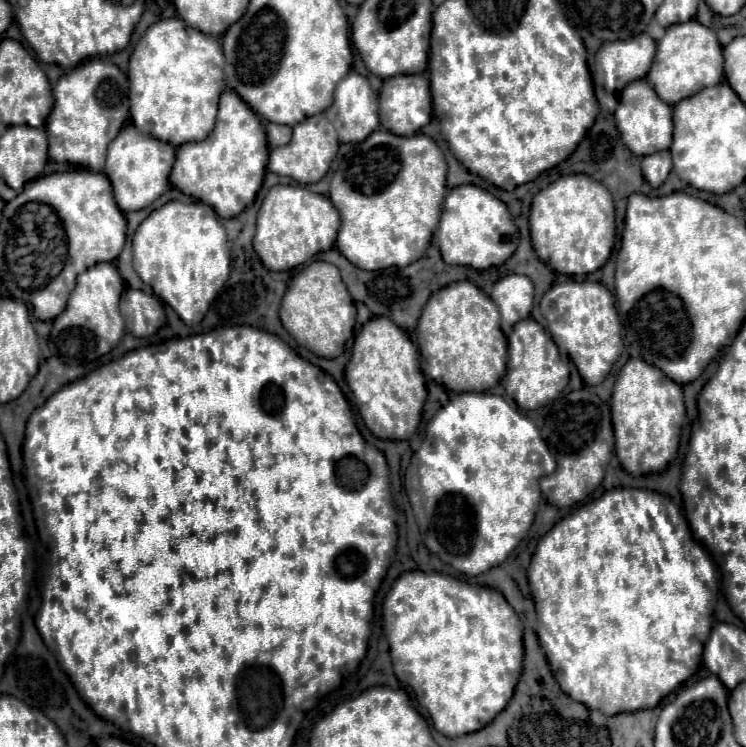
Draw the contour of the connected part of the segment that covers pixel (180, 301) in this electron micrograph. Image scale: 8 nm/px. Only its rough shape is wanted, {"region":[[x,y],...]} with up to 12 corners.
{"region":[[169,202],[139,224],[133,266],[187,326],[227,286],[211,206]]}

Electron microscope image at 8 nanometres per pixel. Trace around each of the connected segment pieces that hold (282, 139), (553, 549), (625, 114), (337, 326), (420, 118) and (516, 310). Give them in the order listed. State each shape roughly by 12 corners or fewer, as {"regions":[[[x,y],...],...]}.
{"regions":[[[267,124],[269,146],[285,146],[291,126]],[[617,488],[531,558],[561,690],[655,708],[701,666],[715,566]],[[647,80],[621,94],[615,124],[635,156],[671,146],[671,106]],[[337,266],[291,280],[279,316],[301,348],[337,358],[357,310]],[[427,74],[387,78],[379,120],[417,134],[431,120]],[[509,274],[491,292],[501,320],[513,326],[533,308],[533,282]]]}

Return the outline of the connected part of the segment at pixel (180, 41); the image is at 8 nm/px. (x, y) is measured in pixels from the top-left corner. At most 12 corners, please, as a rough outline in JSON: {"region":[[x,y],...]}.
{"region":[[159,20],[129,60],[131,122],[171,146],[215,126],[217,38]]}

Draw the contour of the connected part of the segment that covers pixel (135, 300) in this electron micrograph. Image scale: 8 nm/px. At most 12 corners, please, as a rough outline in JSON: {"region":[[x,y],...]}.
{"region":[[143,290],[121,296],[127,330],[153,336],[167,322],[163,302]]}

